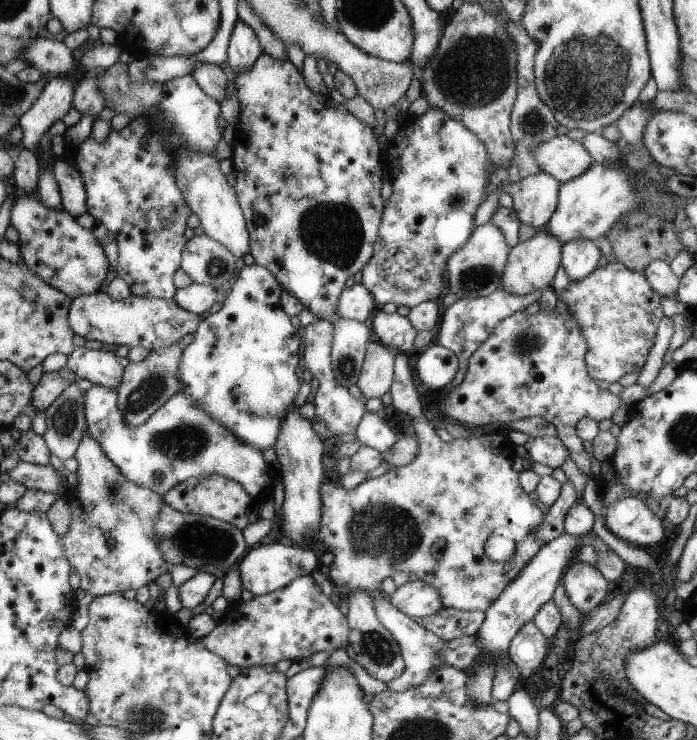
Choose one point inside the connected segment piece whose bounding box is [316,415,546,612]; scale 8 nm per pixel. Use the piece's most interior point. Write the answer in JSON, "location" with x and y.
{"location":[431,518]}

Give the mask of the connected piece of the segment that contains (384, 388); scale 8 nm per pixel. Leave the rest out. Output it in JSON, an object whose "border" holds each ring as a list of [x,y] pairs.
{"border":[[[376,338],[370,340],[369,352],[366,352],[364,371],[357,386],[368,400],[381,398],[390,391],[393,382],[395,354]]]}

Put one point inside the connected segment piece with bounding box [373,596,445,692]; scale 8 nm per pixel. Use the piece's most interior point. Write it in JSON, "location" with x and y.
{"location":[420,647]}

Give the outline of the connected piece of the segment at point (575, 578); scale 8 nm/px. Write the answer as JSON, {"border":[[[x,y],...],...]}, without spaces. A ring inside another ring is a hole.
{"border":[[[577,560],[565,572],[562,583],[566,596],[581,614],[588,614],[603,603],[609,585],[596,566]]]}

